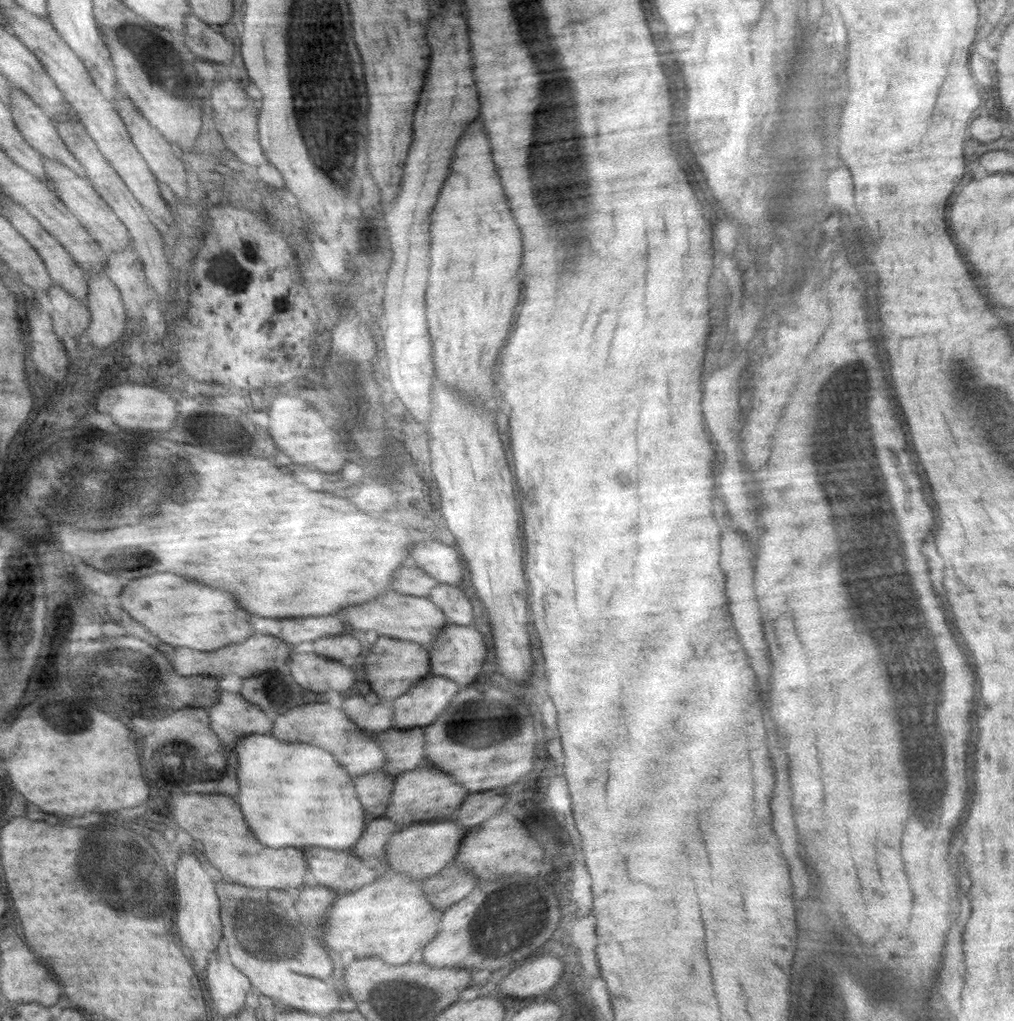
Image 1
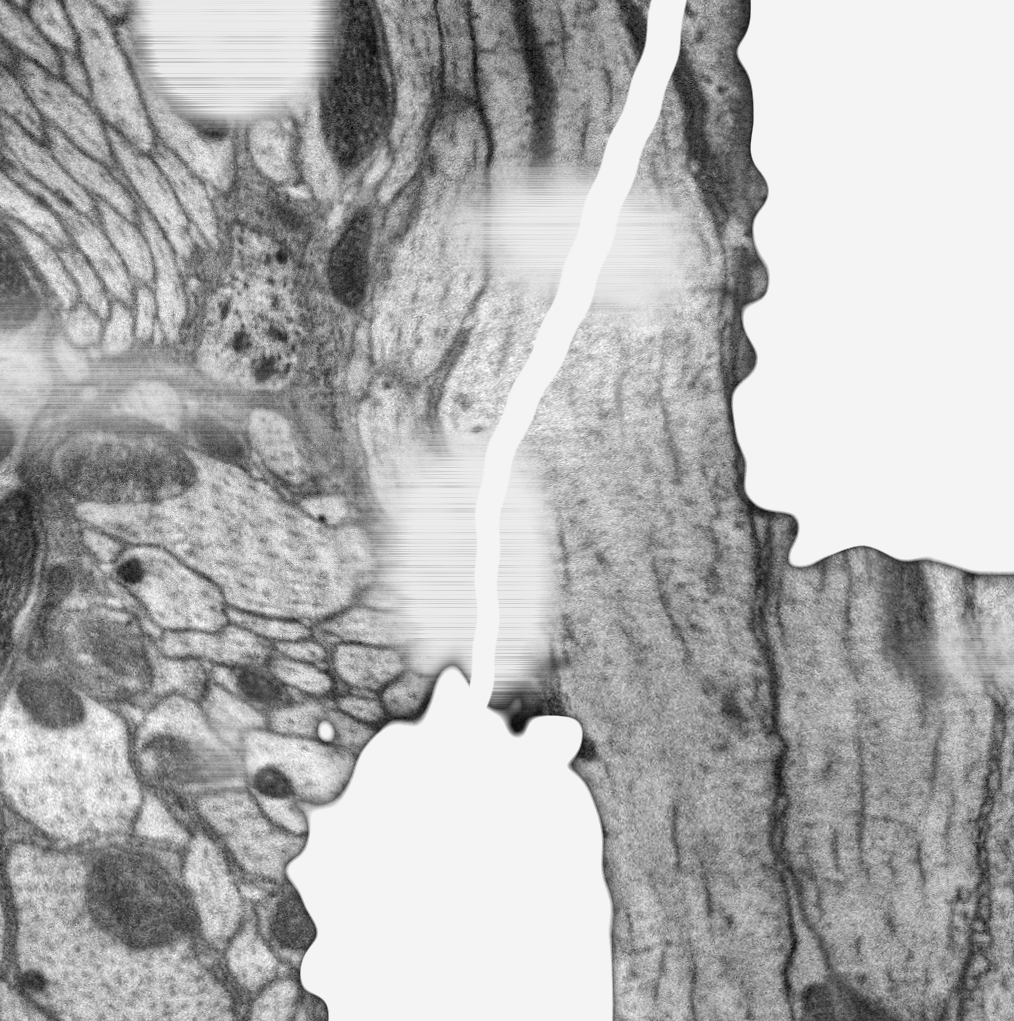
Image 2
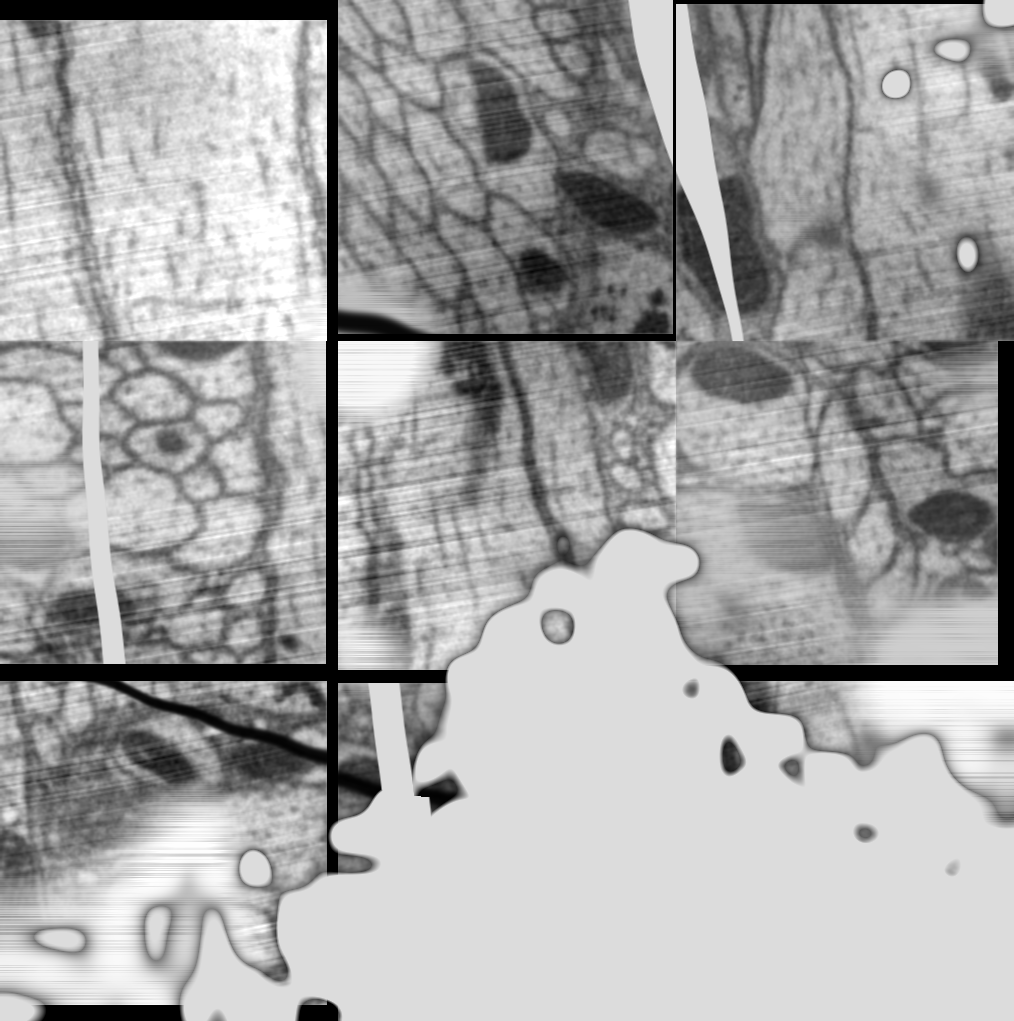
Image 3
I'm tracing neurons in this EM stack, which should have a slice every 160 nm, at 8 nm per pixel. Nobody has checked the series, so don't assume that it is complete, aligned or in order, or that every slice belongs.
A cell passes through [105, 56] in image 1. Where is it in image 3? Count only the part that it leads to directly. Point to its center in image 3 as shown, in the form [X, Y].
[449, 170]

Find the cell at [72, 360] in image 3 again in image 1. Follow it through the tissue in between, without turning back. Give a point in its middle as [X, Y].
[327, 727]

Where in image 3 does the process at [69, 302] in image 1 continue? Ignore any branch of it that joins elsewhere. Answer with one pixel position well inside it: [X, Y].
[36, 696]

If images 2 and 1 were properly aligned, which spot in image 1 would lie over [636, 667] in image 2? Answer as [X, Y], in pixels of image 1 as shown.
[621, 689]

